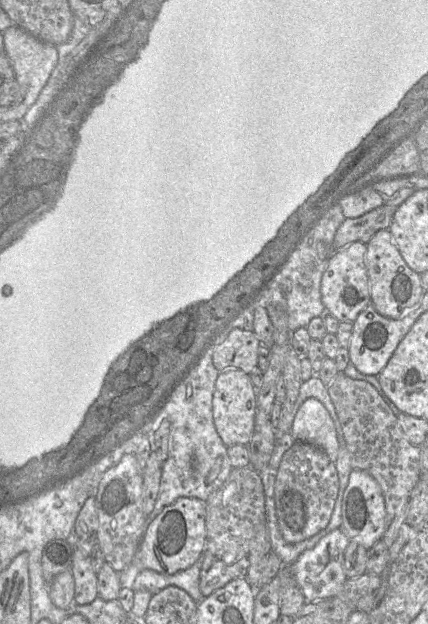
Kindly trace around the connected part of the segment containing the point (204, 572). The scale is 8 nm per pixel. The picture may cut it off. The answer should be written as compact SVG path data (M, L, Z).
M207 550L200 571L200 590L203 597L209 596L233 579L246 577L248 567L248 556L243 556L232 564L227 564L212 550Z

